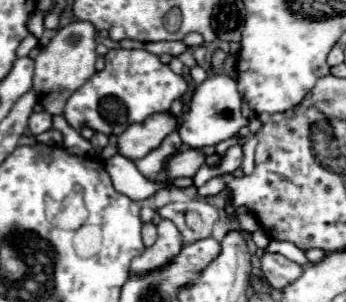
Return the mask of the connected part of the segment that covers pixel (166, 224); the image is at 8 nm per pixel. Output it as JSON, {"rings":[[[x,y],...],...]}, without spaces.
{"rings":[[[162,219],[158,224],[158,238],[154,246],[146,248],[142,256],[132,260],[132,272],[140,276],[152,270],[160,270],[179,253],[182,247],[182,238],[176,226],[170,220]]]}

